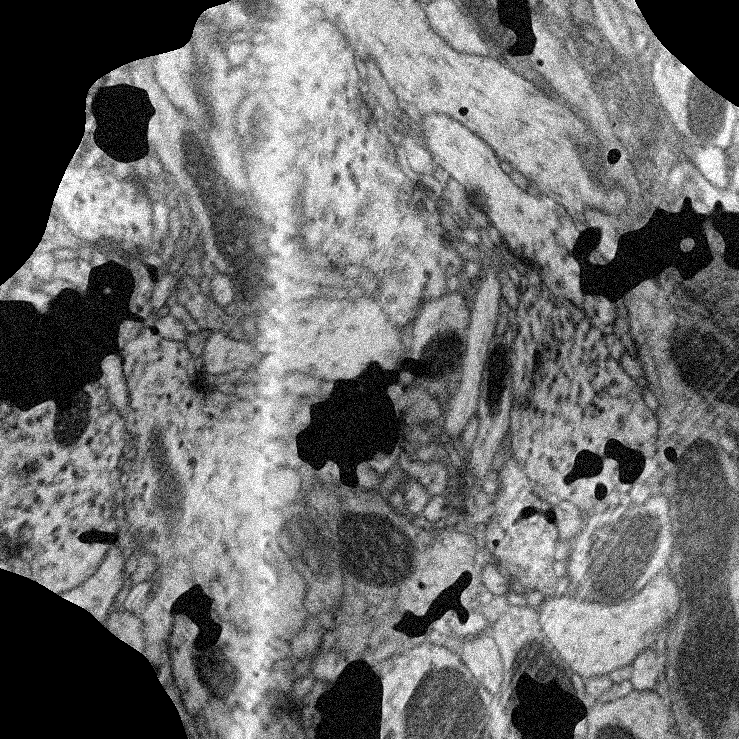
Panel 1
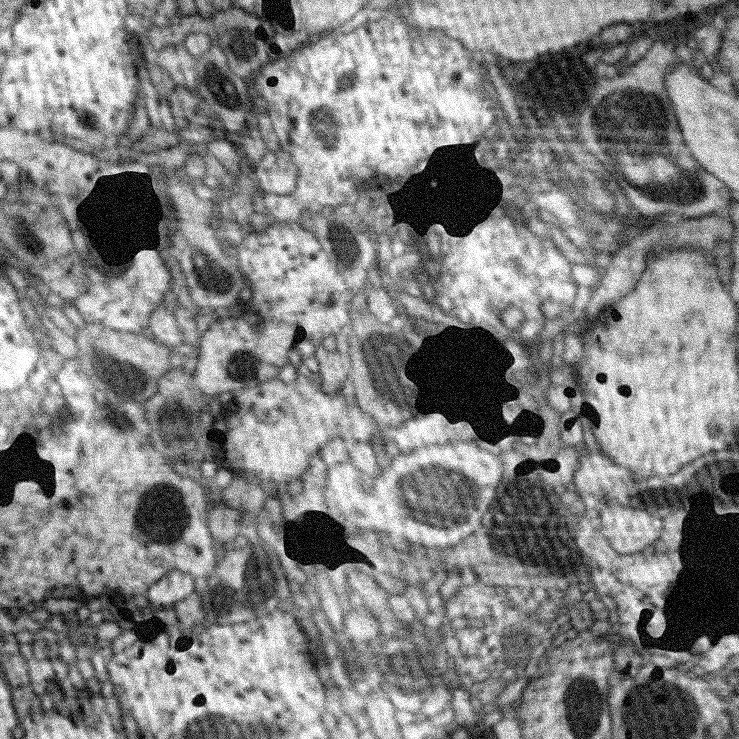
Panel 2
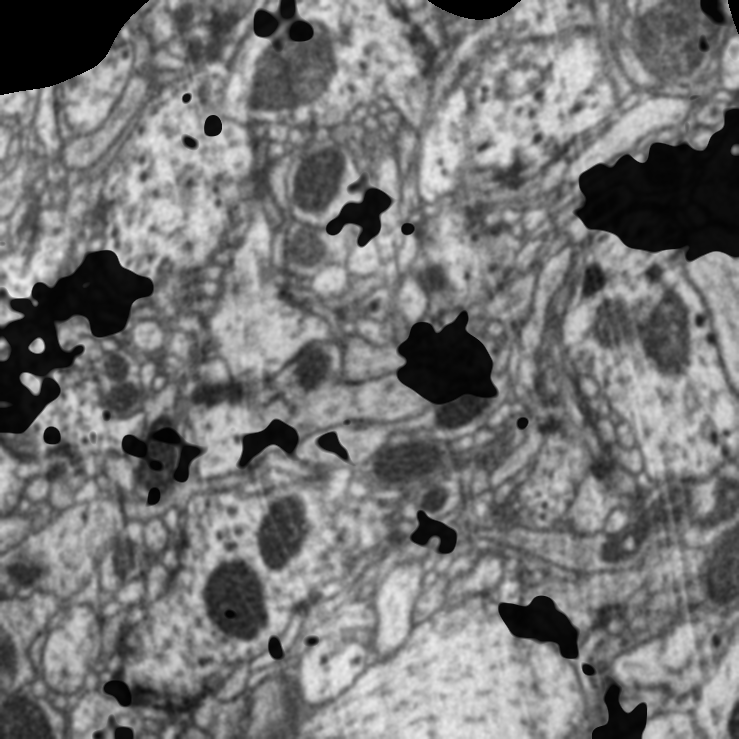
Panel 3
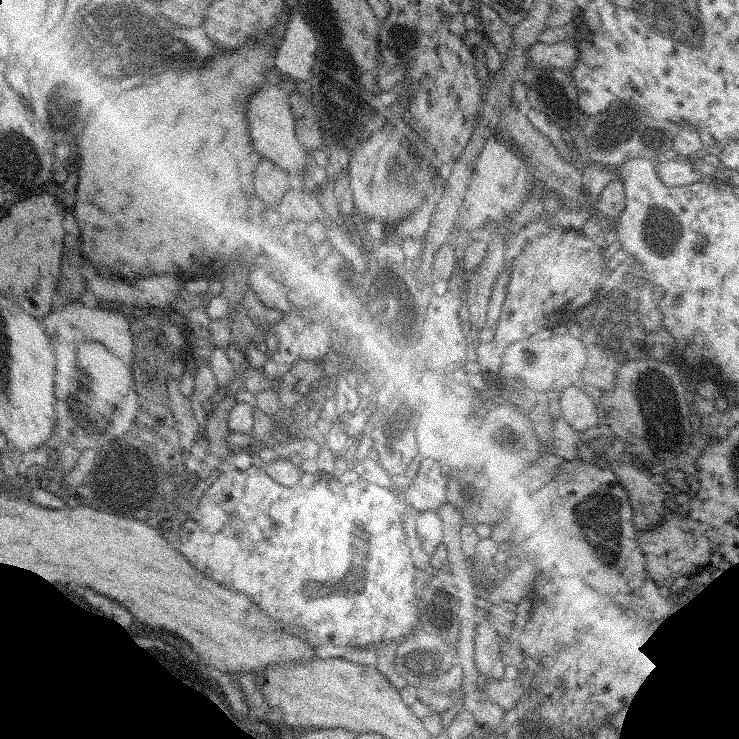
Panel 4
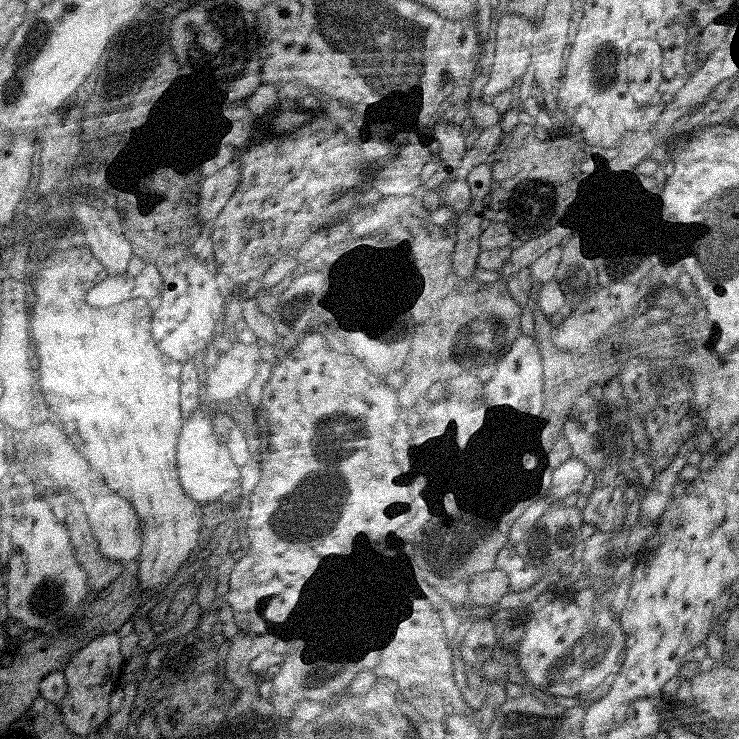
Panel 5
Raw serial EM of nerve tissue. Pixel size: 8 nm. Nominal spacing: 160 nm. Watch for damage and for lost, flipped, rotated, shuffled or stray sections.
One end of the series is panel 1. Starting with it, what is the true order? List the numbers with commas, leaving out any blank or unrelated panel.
1, 5, 3, 4, 2

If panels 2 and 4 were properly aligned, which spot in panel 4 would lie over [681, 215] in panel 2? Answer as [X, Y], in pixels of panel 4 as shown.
[89, 308]

